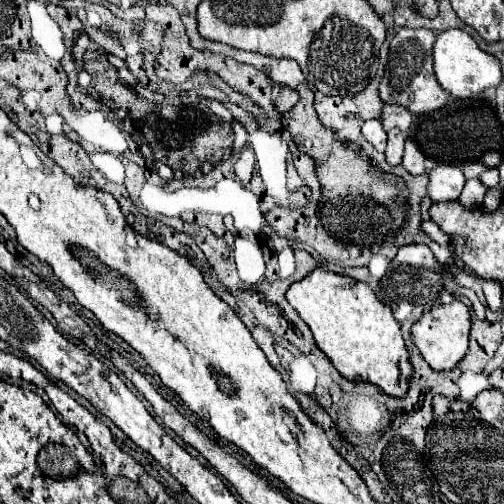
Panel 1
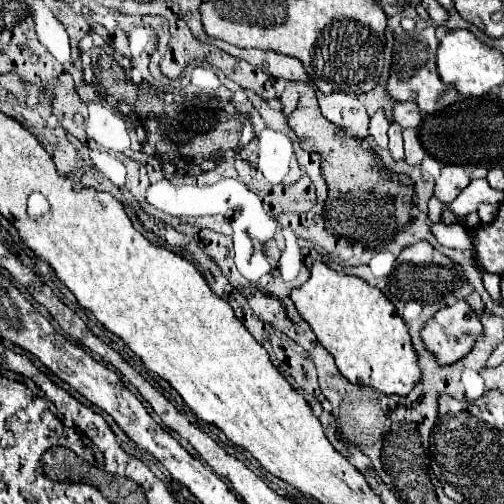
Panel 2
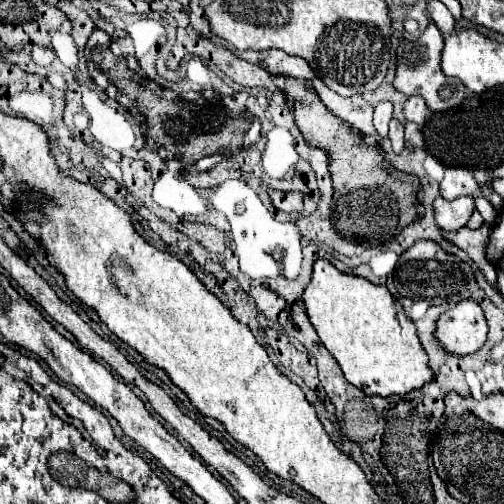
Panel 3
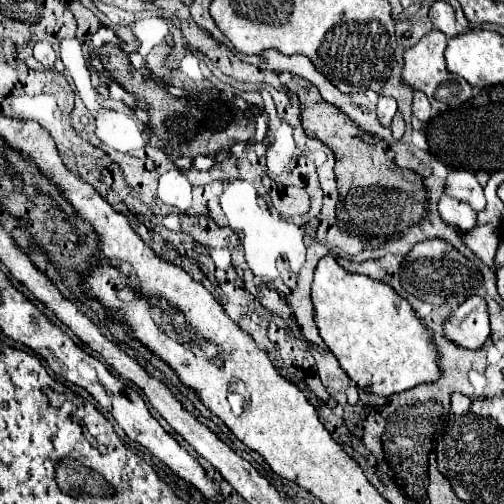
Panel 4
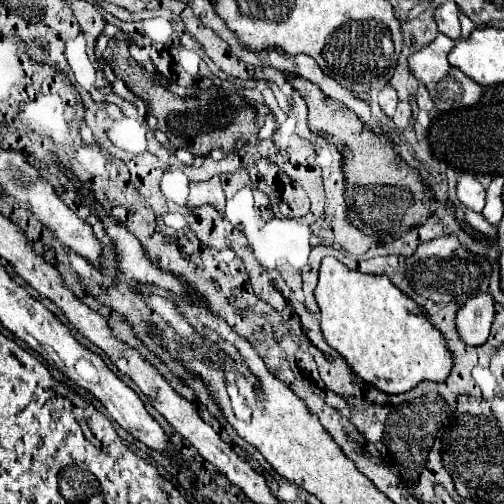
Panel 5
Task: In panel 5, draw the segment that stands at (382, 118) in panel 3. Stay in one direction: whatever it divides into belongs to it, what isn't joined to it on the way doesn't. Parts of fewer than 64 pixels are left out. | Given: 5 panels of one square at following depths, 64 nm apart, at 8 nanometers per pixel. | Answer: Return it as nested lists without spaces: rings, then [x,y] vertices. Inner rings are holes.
[[[384,86],[380,92],[378,92],[378,104],[382,108],[382,112],[392,118],[394,116],[394,110],[398,106],[398,96],[396,96],[396,90],[392,86]]]

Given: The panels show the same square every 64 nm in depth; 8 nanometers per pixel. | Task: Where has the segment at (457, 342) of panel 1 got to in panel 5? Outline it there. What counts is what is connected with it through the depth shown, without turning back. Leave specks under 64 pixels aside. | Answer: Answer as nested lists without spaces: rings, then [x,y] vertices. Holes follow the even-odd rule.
[[[480,294],[470,298],[454,318],[456,330],[464,344],[480,346],[488,340],[494,314],[494,300],[490,294]]]

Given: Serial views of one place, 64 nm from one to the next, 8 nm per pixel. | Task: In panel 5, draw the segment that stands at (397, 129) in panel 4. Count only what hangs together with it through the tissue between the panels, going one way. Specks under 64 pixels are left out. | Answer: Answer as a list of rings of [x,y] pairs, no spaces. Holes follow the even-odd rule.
[[[400,102],[398,108],[396,108],[396,114],[394,114],[394,124],[398,130],[404,130],[412,120],[412,108],[408,102]]]

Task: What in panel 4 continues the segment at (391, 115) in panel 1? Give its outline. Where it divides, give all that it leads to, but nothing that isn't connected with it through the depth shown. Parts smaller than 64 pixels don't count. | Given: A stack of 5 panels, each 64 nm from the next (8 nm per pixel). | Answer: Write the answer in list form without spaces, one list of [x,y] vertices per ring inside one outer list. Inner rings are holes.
[[[414,92],[412,116],[418,118],[420,122],[426,122],[430,118],[430,104],[428,104],[428,98],[422,92]]]

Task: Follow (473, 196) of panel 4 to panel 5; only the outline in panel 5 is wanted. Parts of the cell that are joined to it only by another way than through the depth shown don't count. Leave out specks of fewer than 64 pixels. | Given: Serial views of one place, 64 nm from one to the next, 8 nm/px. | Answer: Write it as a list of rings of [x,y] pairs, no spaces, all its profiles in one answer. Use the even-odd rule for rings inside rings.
[[[460,174],[458,176],[458,182],[456,182],[456,196],[458,196],[458,200],[466,206],[466,208],[470,208],[470,210],[474,210],[474,212],[482,212],[482,208],[484,208],[484,196],[486,196],[486,190],[484,190],[484,186],[472,176],[472,174]]]

